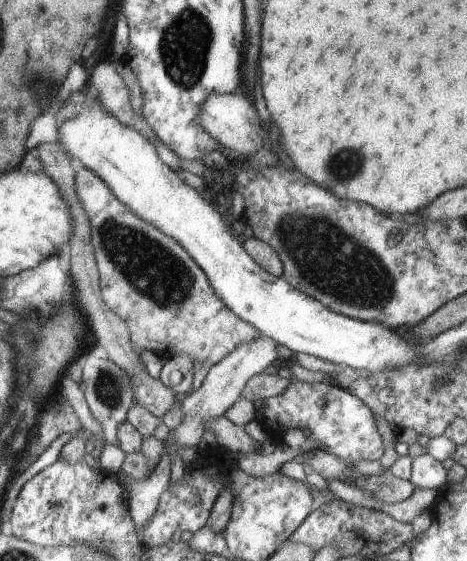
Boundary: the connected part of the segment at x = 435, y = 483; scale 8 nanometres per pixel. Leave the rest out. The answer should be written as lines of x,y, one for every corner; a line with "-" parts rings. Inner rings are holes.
428,453
414,458
411,465
412,476
409,481
415,487
438,490
447,482
447,470

